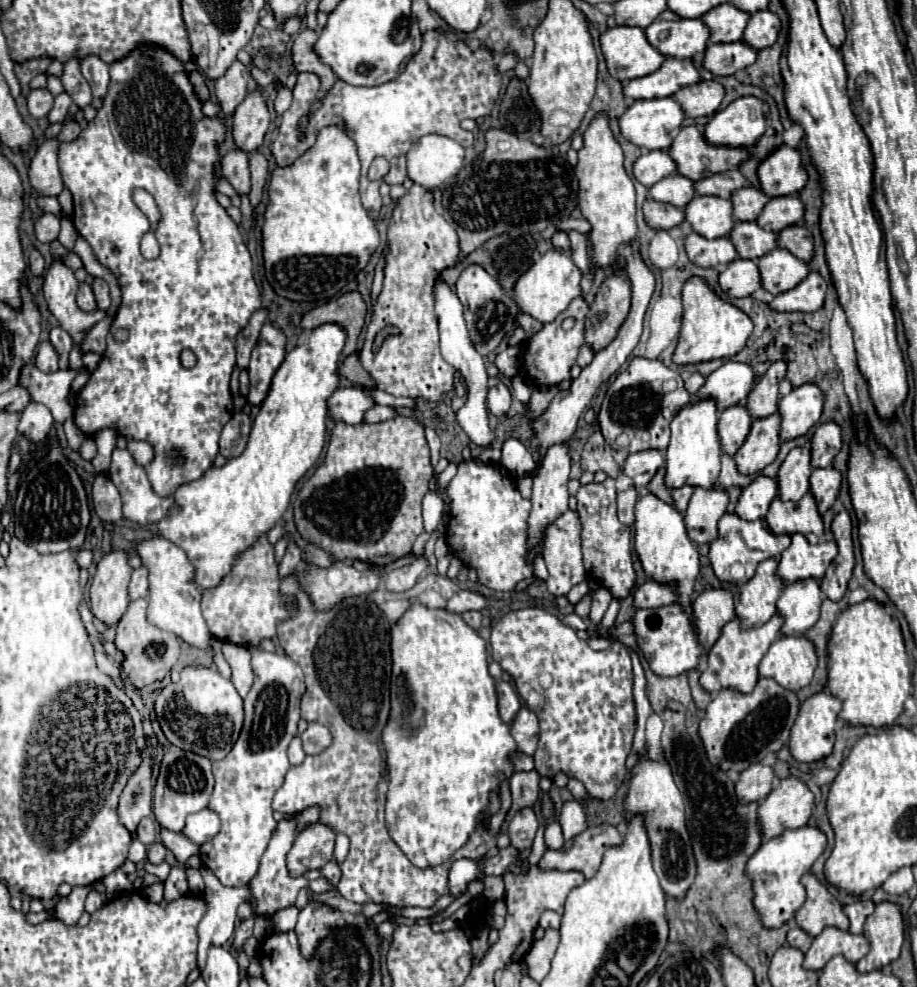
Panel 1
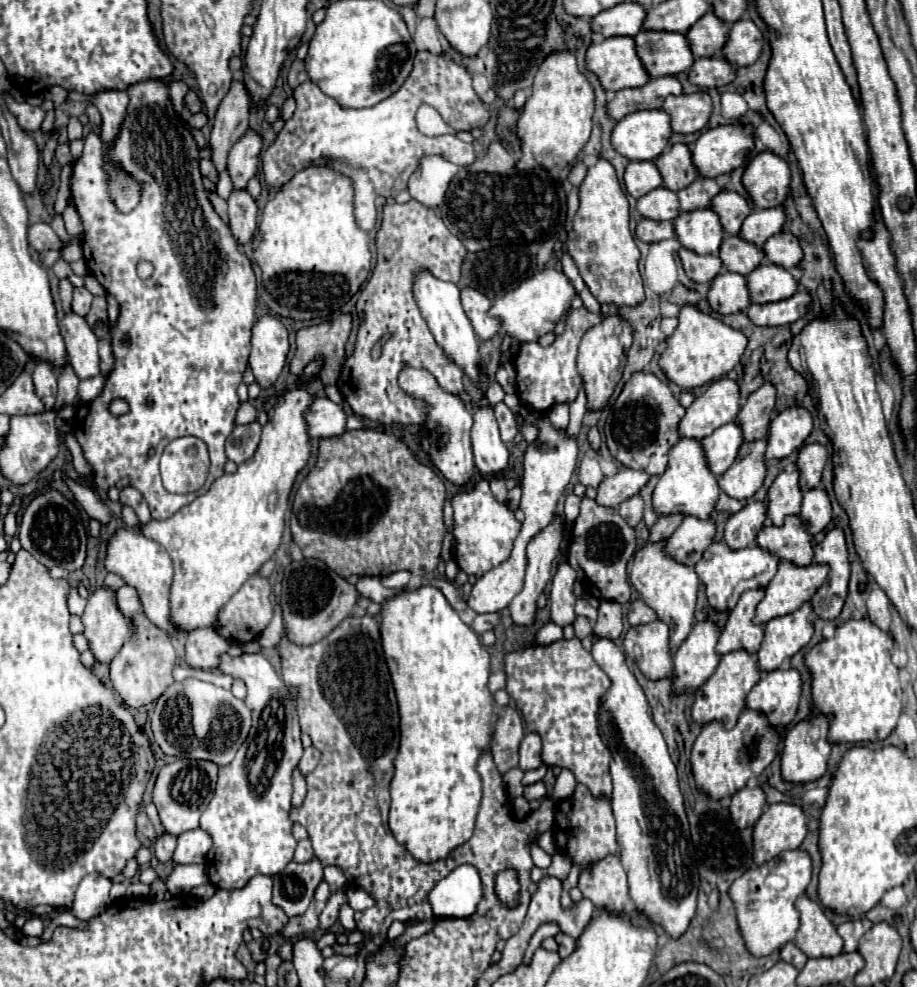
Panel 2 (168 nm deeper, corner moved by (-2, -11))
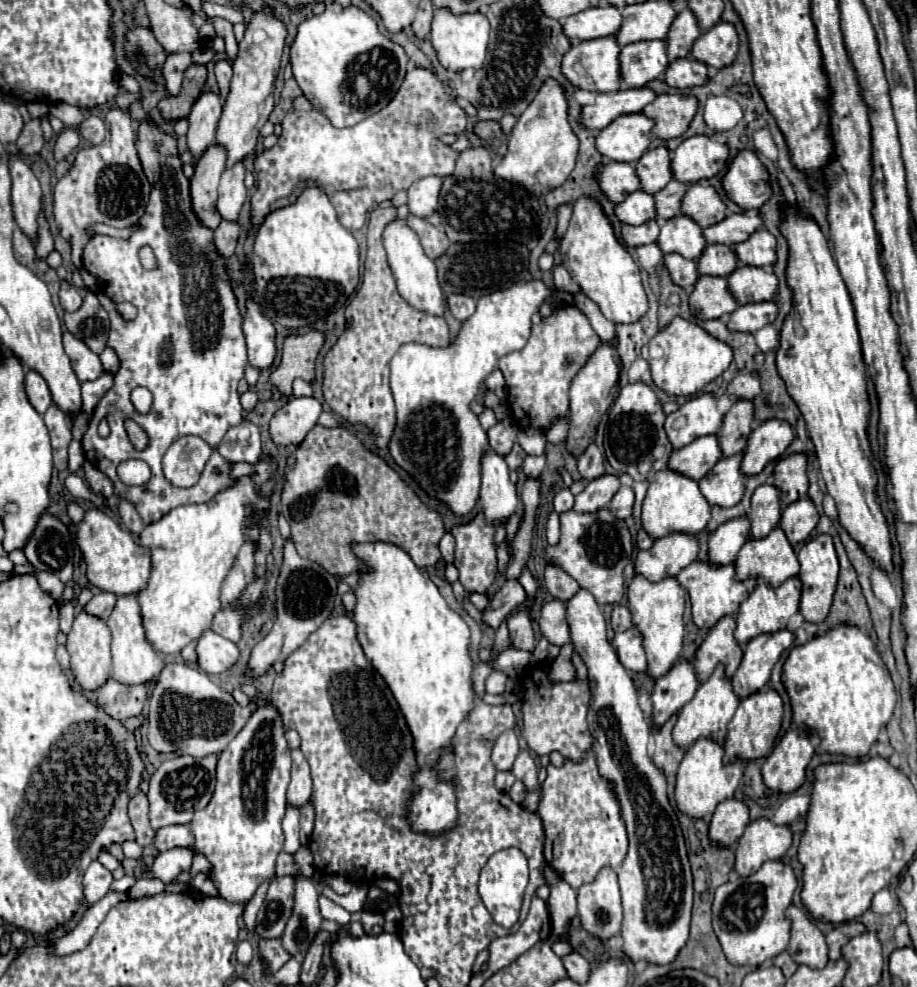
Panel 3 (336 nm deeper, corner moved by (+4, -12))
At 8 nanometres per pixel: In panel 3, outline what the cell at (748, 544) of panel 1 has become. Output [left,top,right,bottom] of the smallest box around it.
[676,563,756,631]

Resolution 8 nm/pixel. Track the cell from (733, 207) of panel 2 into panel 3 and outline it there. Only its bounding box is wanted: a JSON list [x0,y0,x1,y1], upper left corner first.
[682,183,726,229]

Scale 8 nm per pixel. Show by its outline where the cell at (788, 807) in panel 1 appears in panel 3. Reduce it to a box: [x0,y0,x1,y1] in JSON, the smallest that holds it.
[734,819,792,877]

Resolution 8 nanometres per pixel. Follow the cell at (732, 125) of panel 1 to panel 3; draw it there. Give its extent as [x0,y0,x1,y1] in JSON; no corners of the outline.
[670,135,728,183]

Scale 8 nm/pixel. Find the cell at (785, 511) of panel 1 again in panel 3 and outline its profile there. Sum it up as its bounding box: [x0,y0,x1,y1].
[734,527,800,589]

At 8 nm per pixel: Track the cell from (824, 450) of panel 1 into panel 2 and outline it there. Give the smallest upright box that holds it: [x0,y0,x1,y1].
[798,444,828,492]

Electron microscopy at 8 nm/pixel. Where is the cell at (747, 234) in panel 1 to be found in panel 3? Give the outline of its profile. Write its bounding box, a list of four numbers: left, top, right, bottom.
[698,245,738,277]

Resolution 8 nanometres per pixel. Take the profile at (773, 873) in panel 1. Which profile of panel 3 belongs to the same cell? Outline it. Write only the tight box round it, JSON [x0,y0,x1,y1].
[712,861,798,967]

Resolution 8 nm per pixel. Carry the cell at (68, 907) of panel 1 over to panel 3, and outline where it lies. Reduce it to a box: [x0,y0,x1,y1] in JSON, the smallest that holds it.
[84,861,112,905]

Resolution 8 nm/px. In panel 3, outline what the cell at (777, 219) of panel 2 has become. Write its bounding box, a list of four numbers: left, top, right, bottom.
[702,211,762,245]

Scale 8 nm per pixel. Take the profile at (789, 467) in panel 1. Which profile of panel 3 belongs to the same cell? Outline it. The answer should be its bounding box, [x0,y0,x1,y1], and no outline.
[750,485,782,539]

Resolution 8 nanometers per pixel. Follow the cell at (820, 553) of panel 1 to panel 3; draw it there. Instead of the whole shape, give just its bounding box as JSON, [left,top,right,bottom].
[734,577,802,645]

